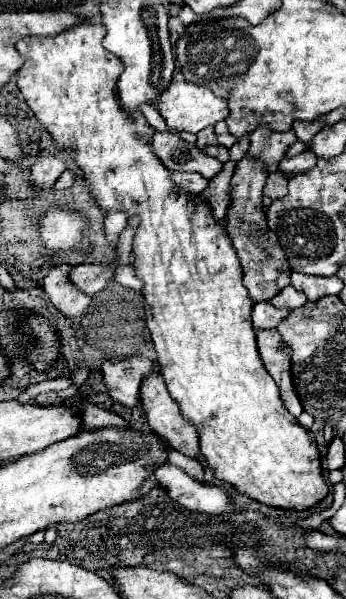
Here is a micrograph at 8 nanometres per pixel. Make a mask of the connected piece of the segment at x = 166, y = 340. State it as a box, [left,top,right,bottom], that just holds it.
[16,18,328,510]

